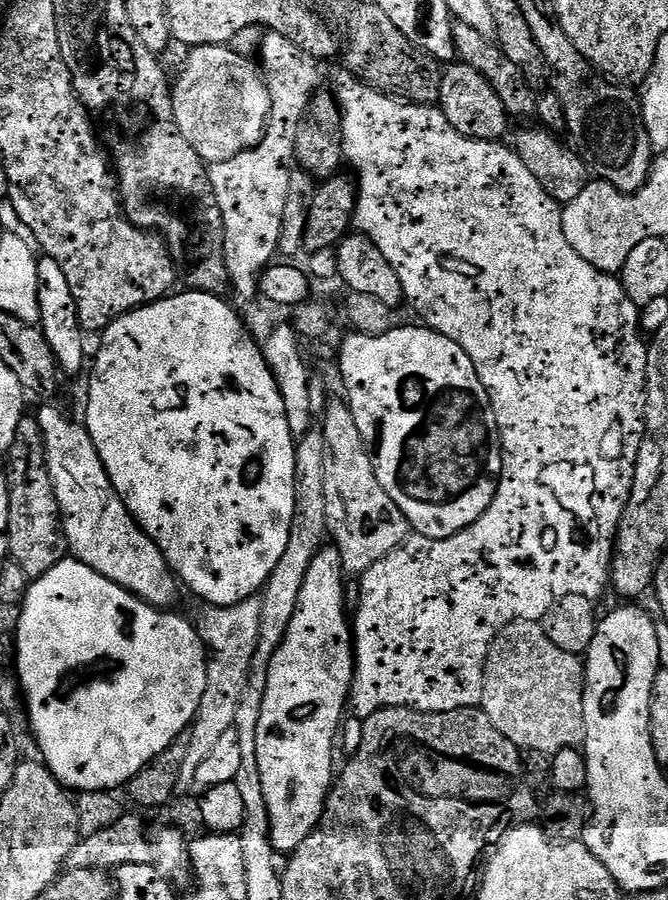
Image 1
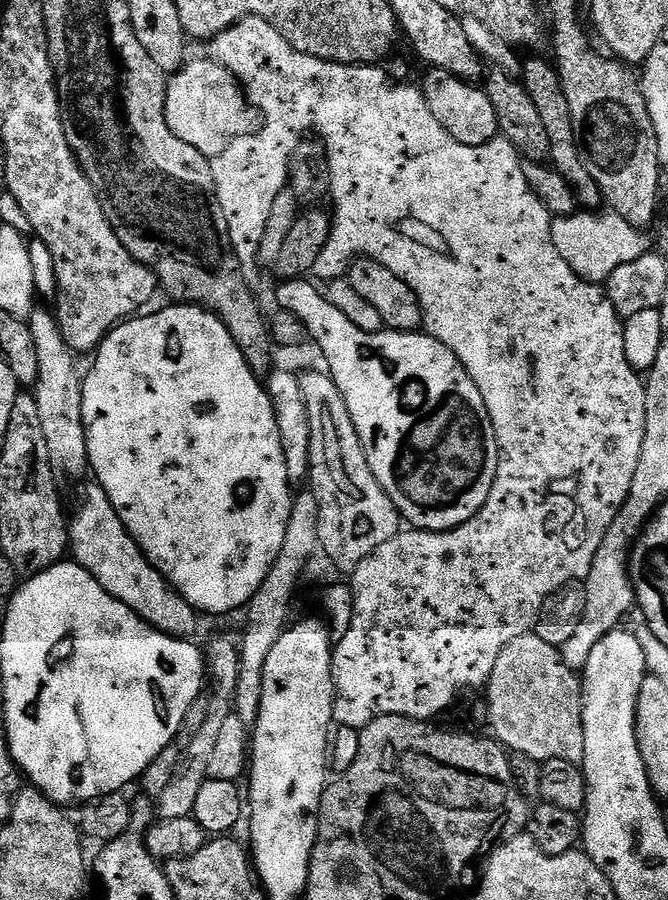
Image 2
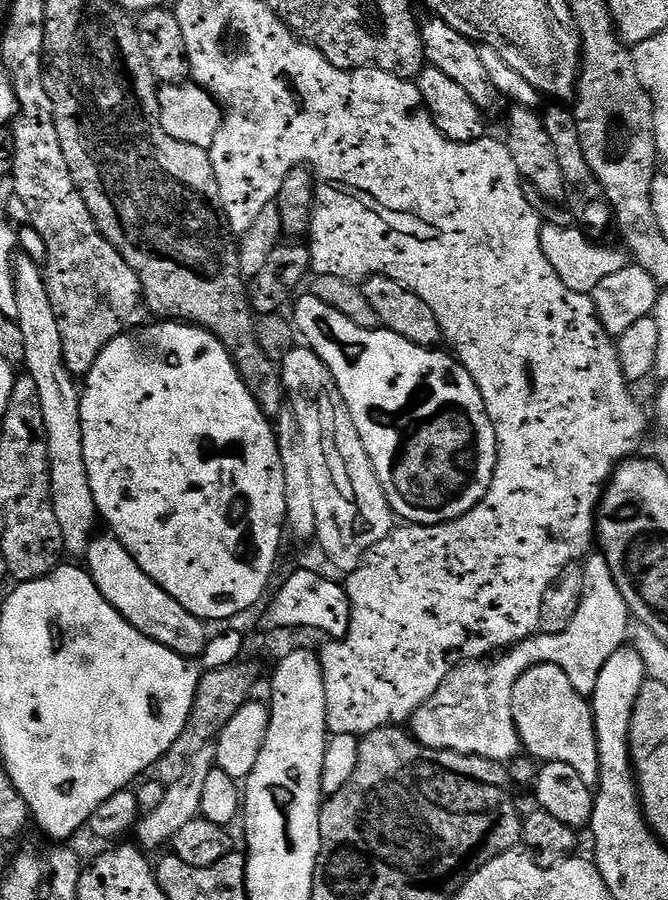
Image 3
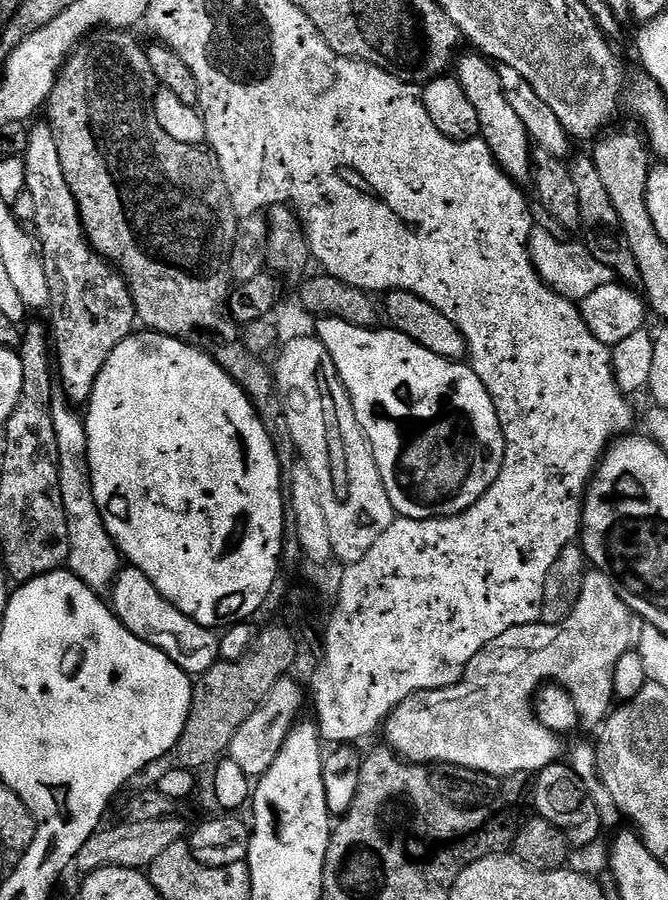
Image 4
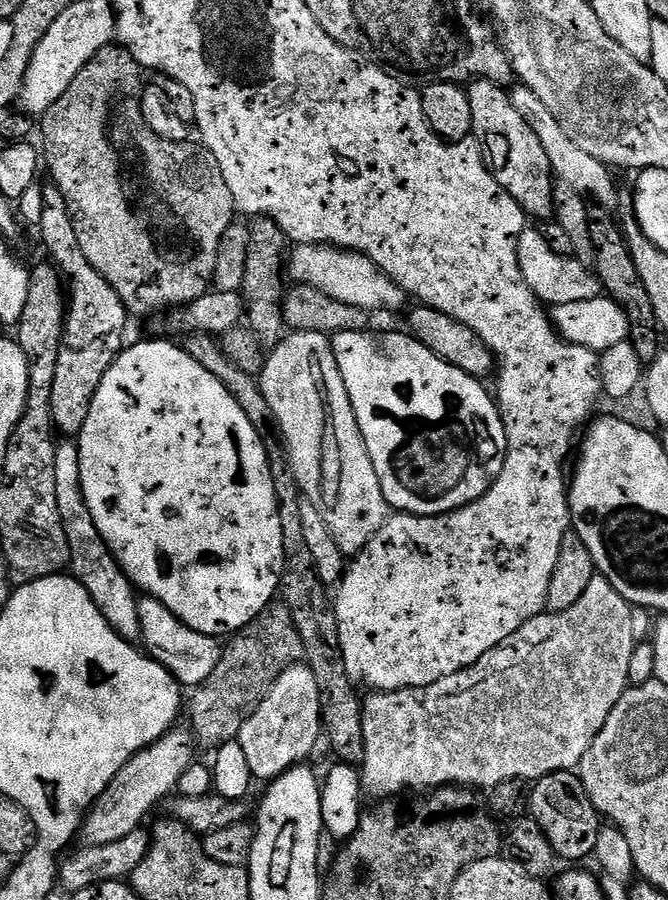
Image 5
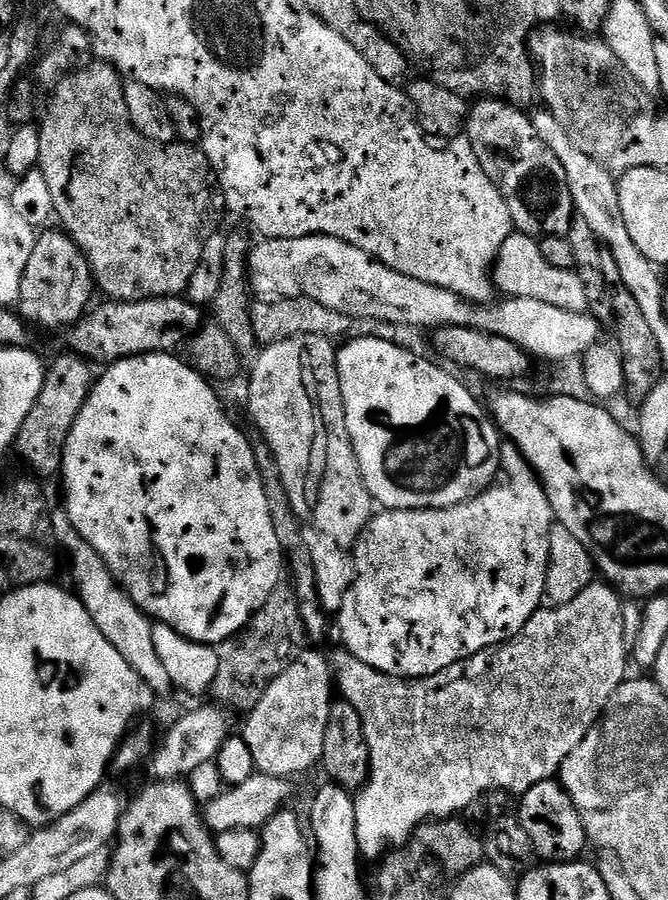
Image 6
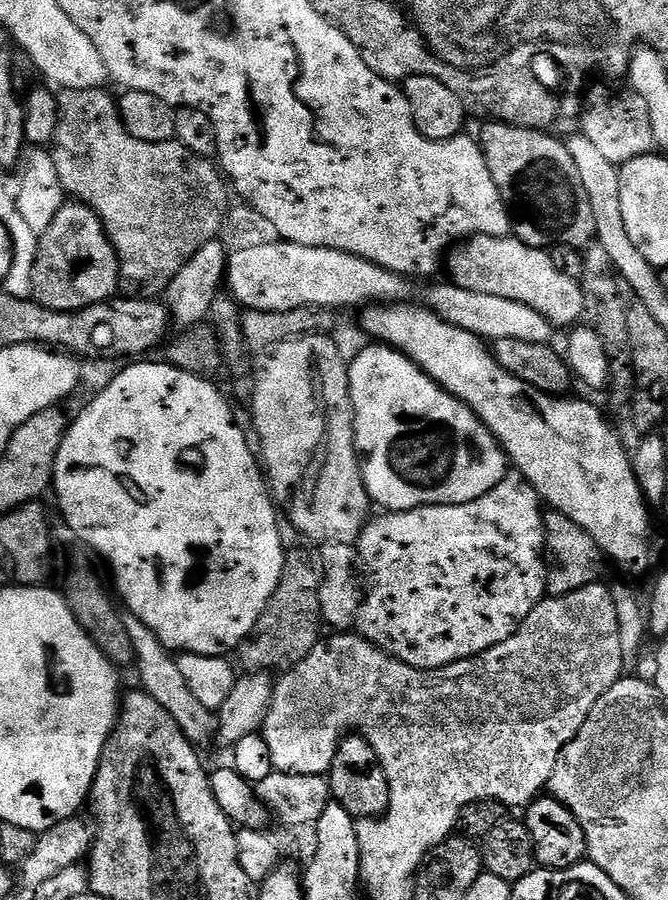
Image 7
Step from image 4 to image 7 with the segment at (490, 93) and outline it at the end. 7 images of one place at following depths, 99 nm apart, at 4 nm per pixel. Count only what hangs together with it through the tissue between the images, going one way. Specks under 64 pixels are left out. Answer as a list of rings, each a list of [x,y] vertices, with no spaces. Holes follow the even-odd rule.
[[[488,122],[478,135],[478,143],[484,150],[486,166],[490,166],[490,178],[494,178],[494,186],[500,188],[504,203],[508,205],[508,214],[514,225],[515,239],[520,240],[531,248],[543,248],[551,250],[556,245],[584,250],[596,240],[596,223],[594,222],[594,206],[590,206],[590,194],[586,194],[586,186],[582,186],[582,174],[578,174],[578,166],[574,166],[574,158],[570,158],[570,150],[567,143],[562,139],[555,140],[555,135],[544,130],[534,128],[517,128],[515,124],[501,124],[499,122]]]

